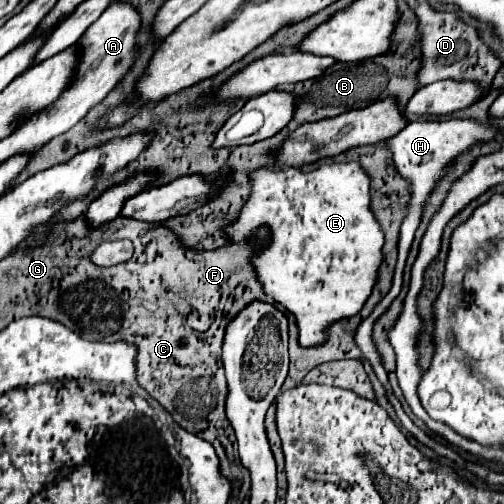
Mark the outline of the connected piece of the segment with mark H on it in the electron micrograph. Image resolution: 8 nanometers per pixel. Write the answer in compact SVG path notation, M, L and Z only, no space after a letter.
M449 120L449 122L411 122L401 132L385 140L385 148L391 152L397 174L403 176L403 180L407 180L411 190L407 216L403 218L399 230L399 244L403 244L399 256L407 256L407 248L413 242L413 234L419 224L423 202L427 194L435 188L435 182L443 176L445 166L453 162L453 158L461 154L465 148L469 148L473 142L491 140L493 136L495 136L495 128L491 126L481 126L473 120Z

